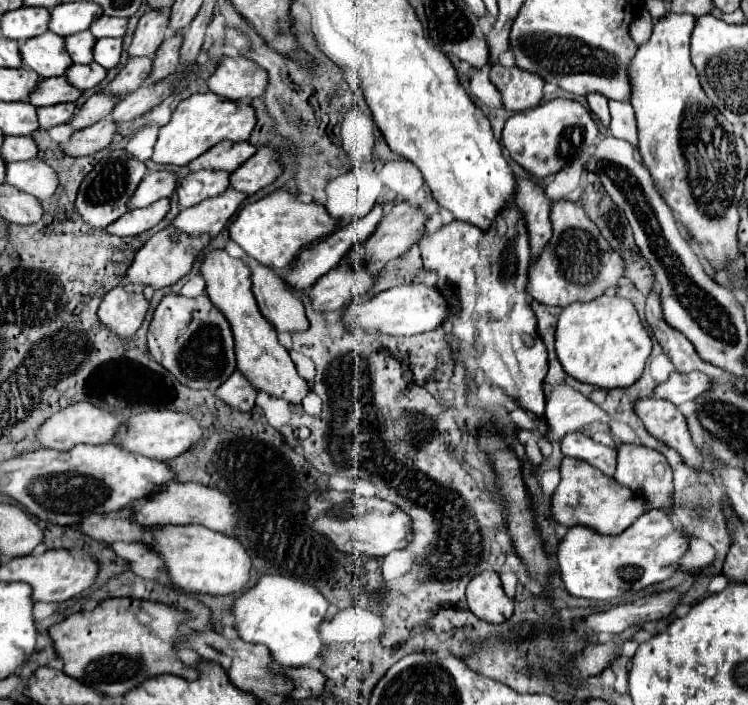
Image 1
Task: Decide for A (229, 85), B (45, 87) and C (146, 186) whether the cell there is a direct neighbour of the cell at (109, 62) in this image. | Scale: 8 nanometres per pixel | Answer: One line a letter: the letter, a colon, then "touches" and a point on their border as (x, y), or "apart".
A: apart
B: apart
C: apart

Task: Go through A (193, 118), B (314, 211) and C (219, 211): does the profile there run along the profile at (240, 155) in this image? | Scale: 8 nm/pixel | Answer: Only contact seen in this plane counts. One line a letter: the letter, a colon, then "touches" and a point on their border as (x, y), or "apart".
A: touches (216, 145)
B: apart
C: apart

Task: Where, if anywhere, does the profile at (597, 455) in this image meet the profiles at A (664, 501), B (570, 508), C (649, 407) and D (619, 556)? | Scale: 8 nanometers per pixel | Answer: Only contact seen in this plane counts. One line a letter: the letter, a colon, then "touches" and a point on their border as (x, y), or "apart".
A: touches (616, 463)
B: touches (589, 465)
C: apart
D: apart

